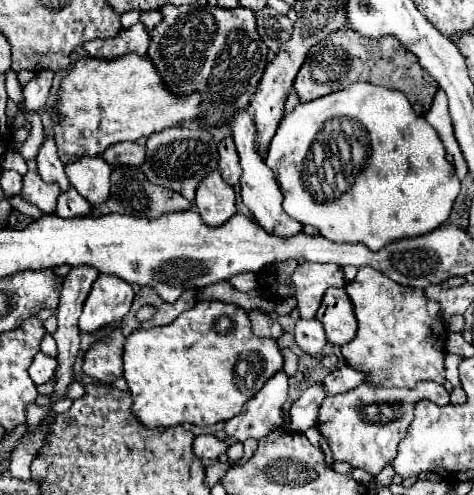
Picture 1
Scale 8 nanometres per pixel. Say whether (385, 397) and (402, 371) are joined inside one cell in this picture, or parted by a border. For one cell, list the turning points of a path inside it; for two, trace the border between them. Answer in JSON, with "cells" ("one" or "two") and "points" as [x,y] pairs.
{"cells":"two","points":[[367,383],[375,387],[401,389],[415,388],[417,386],[417,383],[421,381],[432,381],[444,385]]}

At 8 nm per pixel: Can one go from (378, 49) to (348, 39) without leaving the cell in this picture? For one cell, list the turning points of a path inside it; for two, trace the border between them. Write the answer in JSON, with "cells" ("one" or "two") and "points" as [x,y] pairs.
{"cells":"one","points":[[363,53]]}

